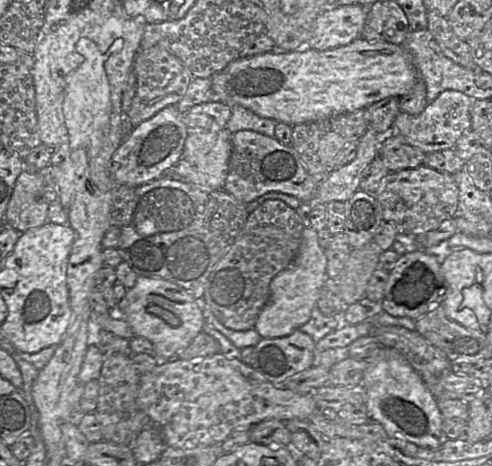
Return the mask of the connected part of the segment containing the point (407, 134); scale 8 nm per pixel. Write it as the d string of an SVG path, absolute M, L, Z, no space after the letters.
M445 90L432 102L427 103L422 112L416 115L399 113L393 122L392 130L402 136L407 144L419 148L424 153L453 149L462 133L471 129L470 108L472 100L462 92Z

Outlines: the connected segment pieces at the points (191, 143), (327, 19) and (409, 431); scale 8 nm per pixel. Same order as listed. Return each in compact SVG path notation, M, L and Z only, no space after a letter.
M226 128L189 132L181 157L171 171L168 171L167 176L177 177L206 191L222 190L229 170L231 137L232 133Z
M353 4L323 11L315 21L314 32L307 46L324 51L359 38L365 25L367 7Z
M379 347L376 355L367 360L360 387L365 392L369 421L380 423L390 437L428 449L436 449L442 444L442 416L437 400L422 376L397 350Z

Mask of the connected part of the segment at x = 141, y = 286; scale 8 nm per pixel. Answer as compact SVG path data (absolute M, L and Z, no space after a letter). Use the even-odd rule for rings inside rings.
M138 277L135 285L127 290L119 306L122 318L131 327L134 335L149 340L160 361L176 358L179 352L189 346L195 337L203 331L205 326L203 299L196 299L192 293L177 284L160 278ZM151 304L172 312L179 318L180 325L172 327L163 319L149 313L147 308Z

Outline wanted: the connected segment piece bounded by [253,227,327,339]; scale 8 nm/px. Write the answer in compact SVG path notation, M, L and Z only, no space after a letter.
M303 227L298 253L292 264L278 273L270 283L270 296L260 312L253 329L262 339L275 339L292 334L310 320L327 279L327 257L318 243L318 231Z

